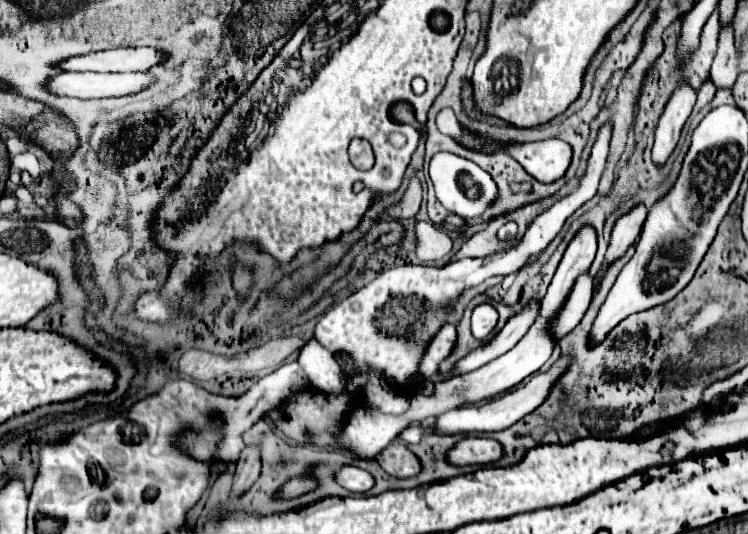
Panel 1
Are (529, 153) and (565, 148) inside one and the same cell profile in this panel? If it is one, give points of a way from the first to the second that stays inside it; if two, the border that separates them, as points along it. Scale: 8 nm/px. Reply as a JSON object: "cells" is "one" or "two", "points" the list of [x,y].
{"cells":"one","points":[[529,150]]}

